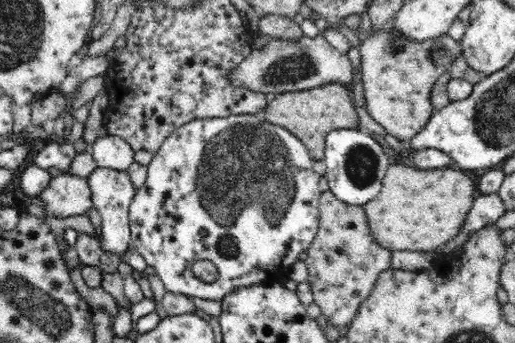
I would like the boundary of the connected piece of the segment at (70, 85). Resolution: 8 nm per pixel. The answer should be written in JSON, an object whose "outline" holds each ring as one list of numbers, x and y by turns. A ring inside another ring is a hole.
{"outline":[[114,51,112,53,106,53,104,57,98,57,98,59,92,59,92,57,84,57,80,65,72,67,68,71,68,77,60,83,58,91,64,93,66,97,72,97,76,91,80,91,80,87,90,79,90,77,98,77,98,75,104,75,108,65,110,65,110,55,114,57]]}

